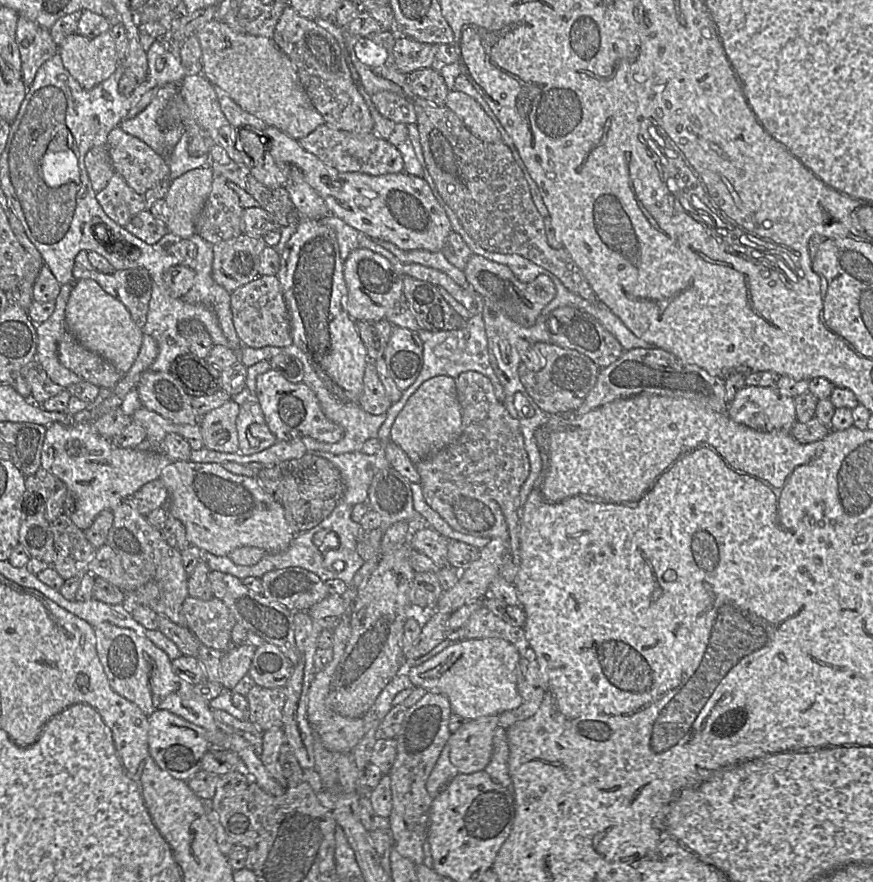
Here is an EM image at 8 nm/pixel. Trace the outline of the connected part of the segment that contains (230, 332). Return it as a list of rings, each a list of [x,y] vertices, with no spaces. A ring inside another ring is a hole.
[[[194,235],[191,239],[198,248],[198,261],[196,264],[195,262],[189,263],[189,268],[193,269],[196,273],[194,284],[191,288],[191,291],[189,294],[185,294],[183,297],[181,297],[182,301],[188,304],[193,305],[204,305],[208,309],[210,309],[216,316],[219,326],[224,334],[224,336],[228,340],[228,347],[232,346],[239,346],[239,350],[234,350],[239,354],[240,359],[240,349],[241,344],[239,343],[239,338],[237,336],[237,333],[235,331],[233,322],[232,322],[232,312],[230,308],[230,294],[227,292],[223,287],[219,286],[212,278],[212,263],[213,263],[213,244],[204,241],[201,237],[198,235]]]

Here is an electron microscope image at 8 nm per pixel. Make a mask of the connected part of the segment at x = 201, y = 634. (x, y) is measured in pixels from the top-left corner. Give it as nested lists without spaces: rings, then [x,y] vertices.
[[[188,596],[183,602],[182,614],[186,627],[201,644],[219,651],[232,646],[231,632],[237,622],[220,599],[201,600]]]

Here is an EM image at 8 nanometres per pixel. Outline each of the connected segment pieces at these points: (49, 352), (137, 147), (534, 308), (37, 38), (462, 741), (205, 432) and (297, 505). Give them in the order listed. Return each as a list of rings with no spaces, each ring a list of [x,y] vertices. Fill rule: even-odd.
[[[74,283],[62,285],[60,293],[55,299],[55,311],[46,321],[36,326],[37,351],[35,360],[43,367],[49,378],[64,389],[83,380],[60,363],[57,353],[58,342],[68,332],[65,323],[66,306],[73,286]]]
[[[119,127],[110,131],[105,146],[115,173],[138,194],[145,194],[169,176],[168,158]]]
[[[472,254],[464,269],[465,277],[471,287],[478,293],[492,310],[497,310],[513,322],[523,326],[532,326],[542,308],[552,300],[555,289],[552,281],[543,275],[533,281],[519,281],[506,265],[496,263],[483,256]]]
[[[21,15],[17,22],[16,41],[21,57],[21,79],[28,87],[38,69],[58,53],[58,45],[47,29]]]
[[[499,715],[466,720],[447,741],[449,759],[459,774],[484,771],[493,753],[493,738]]]
[[[231,398],[222,406],[199,417],[198,424],[206,448],[224,453],[239,453],[236,429],[239,410],[240,405]]]
[[[311,452],[299,458],[266,466],[256,478],[264,490],[288,512],[288,520],[289,517],[292,519],[292,530],[295,534],[317,526],[344,499],[345,485],[339,470],[327,459]]]

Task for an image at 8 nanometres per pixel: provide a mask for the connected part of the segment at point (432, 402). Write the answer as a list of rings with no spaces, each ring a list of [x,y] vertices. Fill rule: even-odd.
[[[439,375],[423,382],[396,417],[390,441],[397,444],[416,465],[429,455],[454,443],[462,432],[461,409],[455,379]]]

